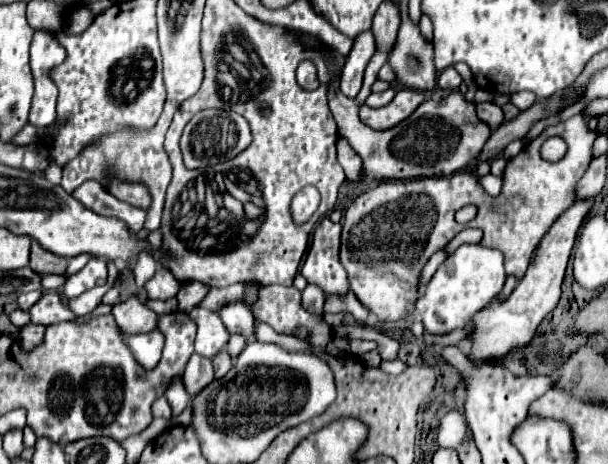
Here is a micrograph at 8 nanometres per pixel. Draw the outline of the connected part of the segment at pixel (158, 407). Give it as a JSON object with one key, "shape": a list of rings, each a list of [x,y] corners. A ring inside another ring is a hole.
{"shape":[[[159,397],[153,403],[153,417],[163,417],[163,419],[171,419],[171,407],[167,403],[165,397]]]}

